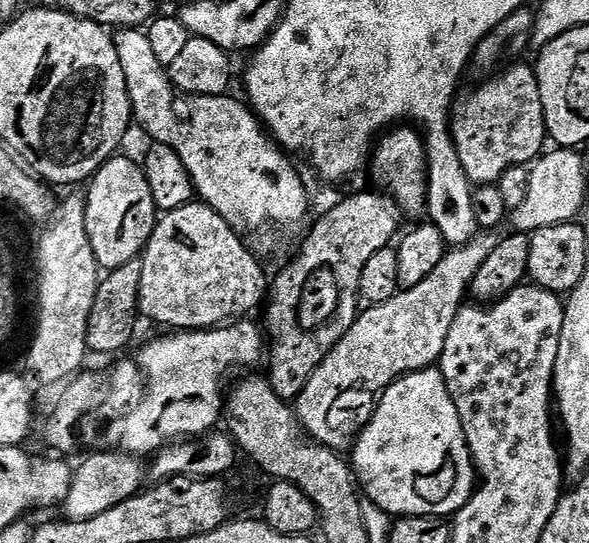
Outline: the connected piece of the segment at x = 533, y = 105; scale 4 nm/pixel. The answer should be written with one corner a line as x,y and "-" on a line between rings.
522,64
507,65
501,72
487,77
486,83
476,87
467,98
459,97
452,110
452,133
460,164
464,164
464,172
471,183
479,186
493,186
504,176
504,172
508,172
508,168
533,163
543,153
542,145
548,142
544,104
540,100
535,67
518,65

